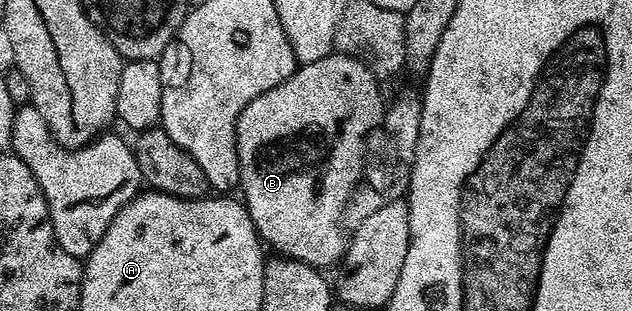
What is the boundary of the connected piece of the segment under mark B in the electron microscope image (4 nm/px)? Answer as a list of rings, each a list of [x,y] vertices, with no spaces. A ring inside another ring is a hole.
[[[333,53],[322,57],[322,61],[299,64],[296,72],[290,77],[286,77],[286,81],[274,85],[274,89],[266,89],[266,93],[262,93],[262,97],[254,97],[254,101],[250,101],[250,105],[246,105],[246,109],[242,109],[242,113],[236,122],[236,152],[240,162],[240,186],[238,191],[242,196],[244,207],[254,221],[256,231],[260,235],[261,240],[269,248],[272,246],[276,250],[273,252],[277,256],[300,261],[317,269],[332,267],[335,263],[337,266],[343,260],[346,250],[346,231],[342,226],[344,210],[348,204],[348,198],[352,196],[353,191],[356,190],[358,184],[363,180],[360,178],[366,175],[364,139],[368,136],[370,129],[374,129],[379,125],[380,119],[386,110],[386,99],[380,96],[379,86],[381,87],[381,84],[377,80],[376,74],[361,59],[355,59],[353,55]]]

